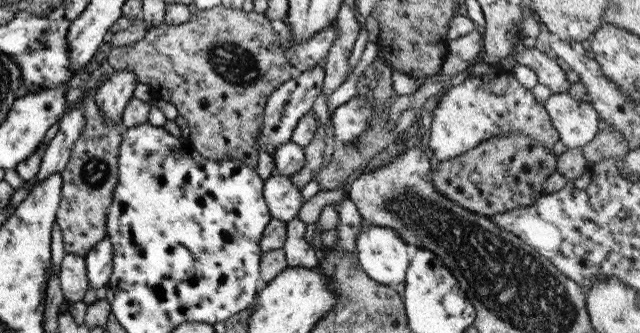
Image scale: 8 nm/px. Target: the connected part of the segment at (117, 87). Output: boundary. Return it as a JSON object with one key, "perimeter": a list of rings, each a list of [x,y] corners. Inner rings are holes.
{"perimeter":[[[118,70],[98,88],[94,94],[94,101],[106,121],[121,121],[124,108],[132,100],[137,85],[137,76],[131,70]]]}

